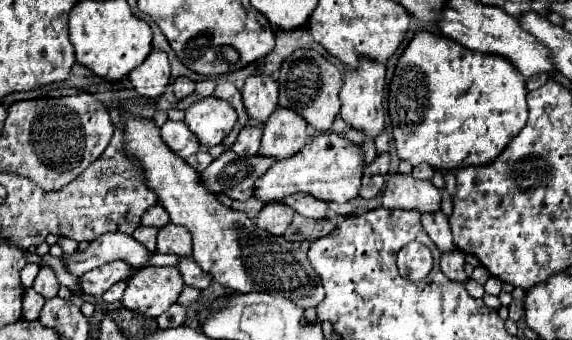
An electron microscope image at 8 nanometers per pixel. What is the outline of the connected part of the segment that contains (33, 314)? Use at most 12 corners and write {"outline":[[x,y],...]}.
{"outline":[[33,288],[23,296],[23,318],[37,320],[43,296]]}

